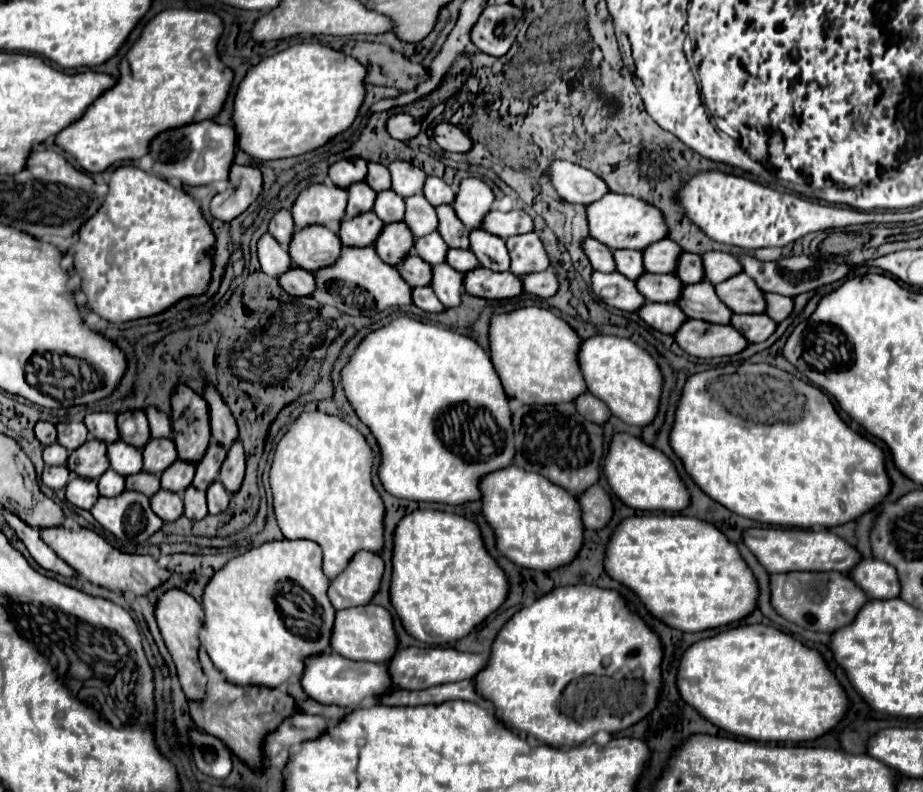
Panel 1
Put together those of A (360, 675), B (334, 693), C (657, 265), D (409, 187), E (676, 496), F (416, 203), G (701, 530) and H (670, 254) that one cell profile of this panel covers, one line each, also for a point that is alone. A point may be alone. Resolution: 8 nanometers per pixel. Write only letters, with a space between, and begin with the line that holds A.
A B
C H
D
E
F
G

